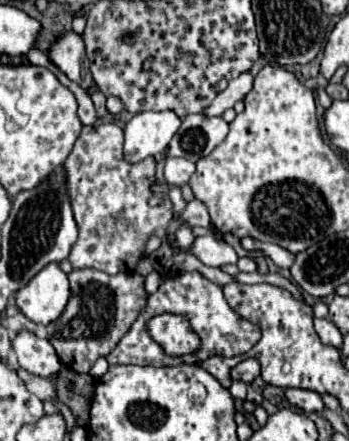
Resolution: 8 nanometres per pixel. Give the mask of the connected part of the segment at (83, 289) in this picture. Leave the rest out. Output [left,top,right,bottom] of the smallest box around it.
[49,269,147,373]

